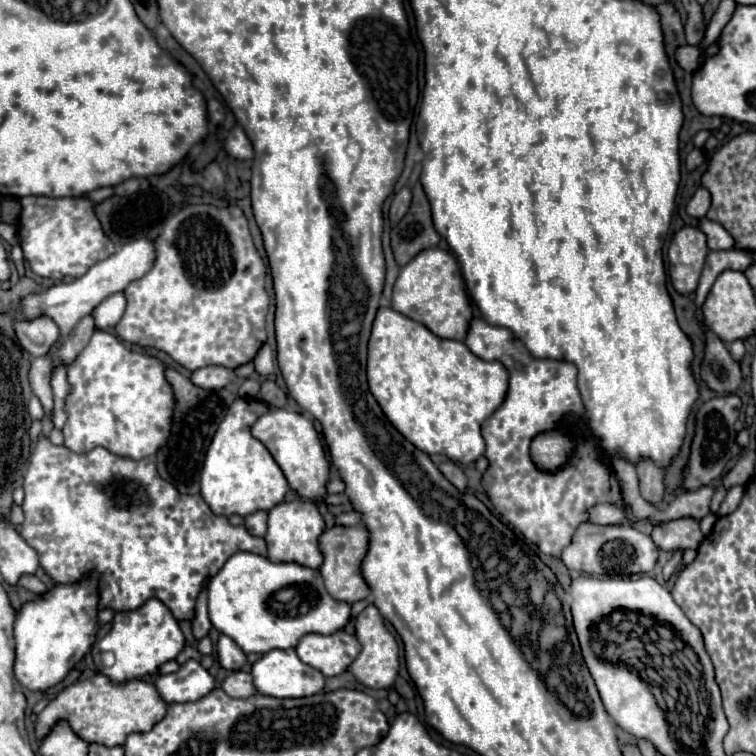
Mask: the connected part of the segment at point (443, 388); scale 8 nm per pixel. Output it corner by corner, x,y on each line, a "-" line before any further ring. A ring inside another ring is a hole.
380,308
368,342
368,386
392,426
418,450
442,454
458,464
472,464
484,454
480,424
502,404
508,390
508,370
502,362
486,362
474,356
460,340
446,340
432,334
422,322
416,322
392,308

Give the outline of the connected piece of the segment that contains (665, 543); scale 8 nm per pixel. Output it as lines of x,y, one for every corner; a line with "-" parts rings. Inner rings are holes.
676,518
670,522
656,524
652,530
652,540
660,546
660,550
676,550
676,548
698,548
704,534
700,532
698,522
692,518

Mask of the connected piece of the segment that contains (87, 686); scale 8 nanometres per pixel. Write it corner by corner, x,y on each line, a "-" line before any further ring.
96,674
88,680
74,682
64,688
40,714
36,722
36,736
44,738
52,724
60,718
68,720
72,730
86,742
98,742
104,746
120,746
132,732
148,732
166,714
168,704
162,700
156,686
146,680
132,680
124,686
112,684
104,674

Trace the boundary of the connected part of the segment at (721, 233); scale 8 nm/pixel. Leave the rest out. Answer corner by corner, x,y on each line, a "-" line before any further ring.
700,218
698,228
708,236
708,248
710,250
730,250
734,246
732,236
720,224
716,224
708,218

